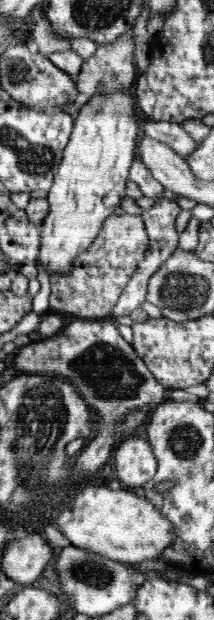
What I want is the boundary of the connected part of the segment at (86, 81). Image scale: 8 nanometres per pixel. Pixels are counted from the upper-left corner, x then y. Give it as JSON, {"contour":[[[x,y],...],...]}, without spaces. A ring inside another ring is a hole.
{"contour":[[[127,32],[114,42],[99,46],[94,56],[85,60],[75,79],[77,92],[90,97],[95,89],[117,91],[130,87],[139,78],[135,58],[135,34]]]}

